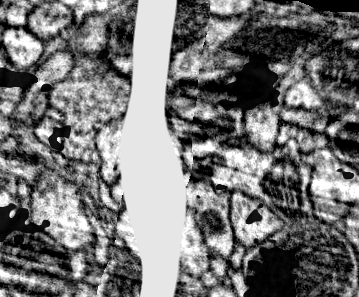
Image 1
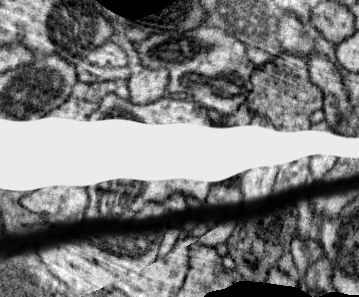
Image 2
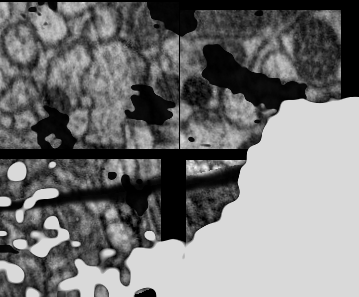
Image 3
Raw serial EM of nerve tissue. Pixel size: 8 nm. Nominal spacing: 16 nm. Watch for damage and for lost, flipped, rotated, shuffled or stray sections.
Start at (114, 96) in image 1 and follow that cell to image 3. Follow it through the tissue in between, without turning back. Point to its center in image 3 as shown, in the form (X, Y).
(113, 80)

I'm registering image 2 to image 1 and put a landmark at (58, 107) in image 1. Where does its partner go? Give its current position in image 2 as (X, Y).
(314, 108)

